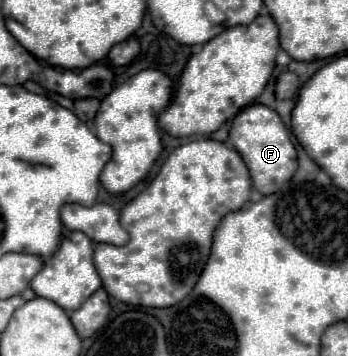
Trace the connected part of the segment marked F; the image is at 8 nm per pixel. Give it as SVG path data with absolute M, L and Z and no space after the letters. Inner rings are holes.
M249 105L245 107L235 119L229 129L229 141L235 145L235 149L241 153L243 161L247 163L251 171L251 179L257 191L263 195L271 195L287 183L295 169L297 169L297 151L289 139L289 131L283 125L277 111L265 107L265 105Z

